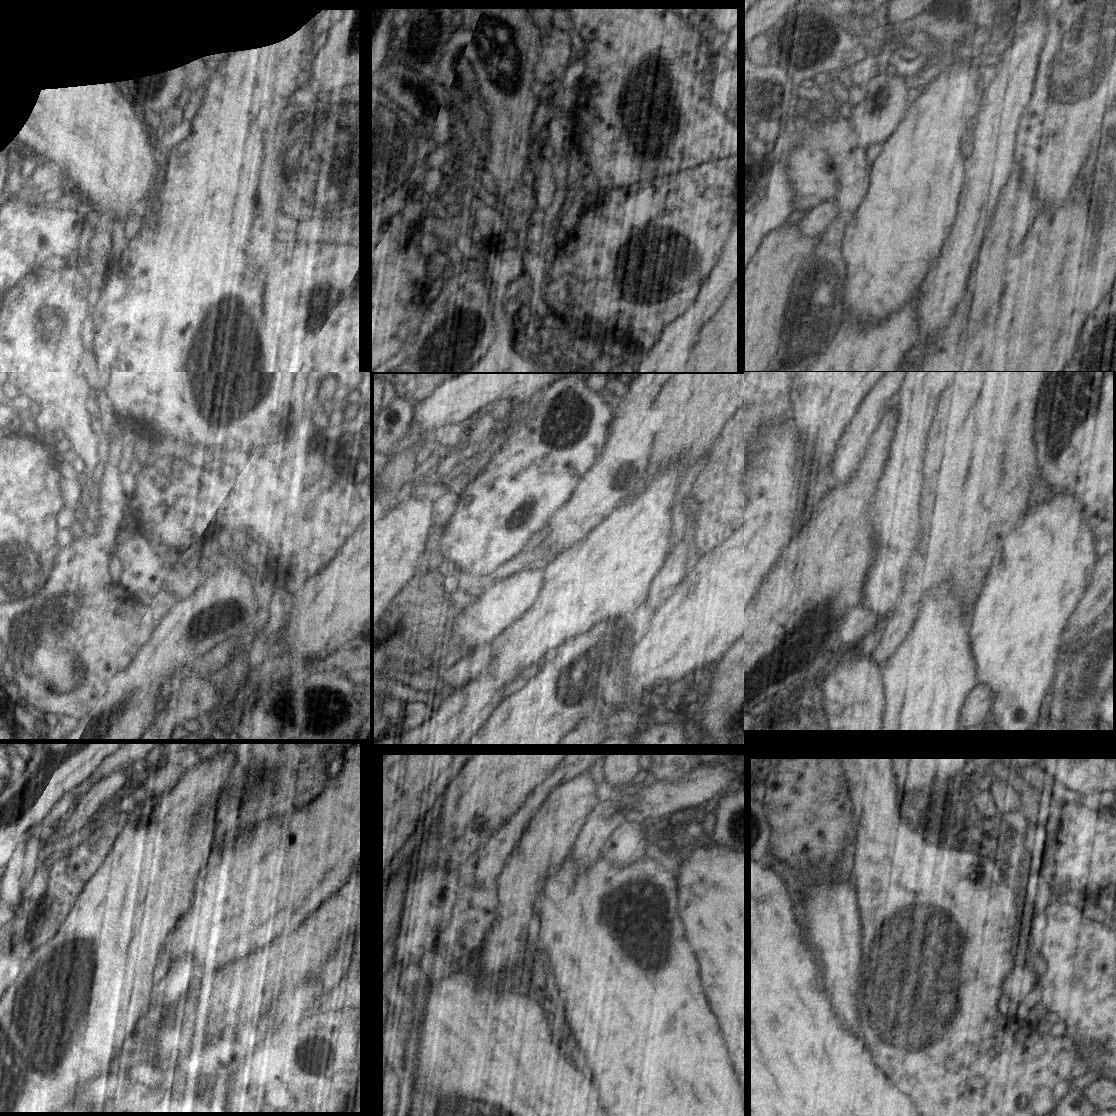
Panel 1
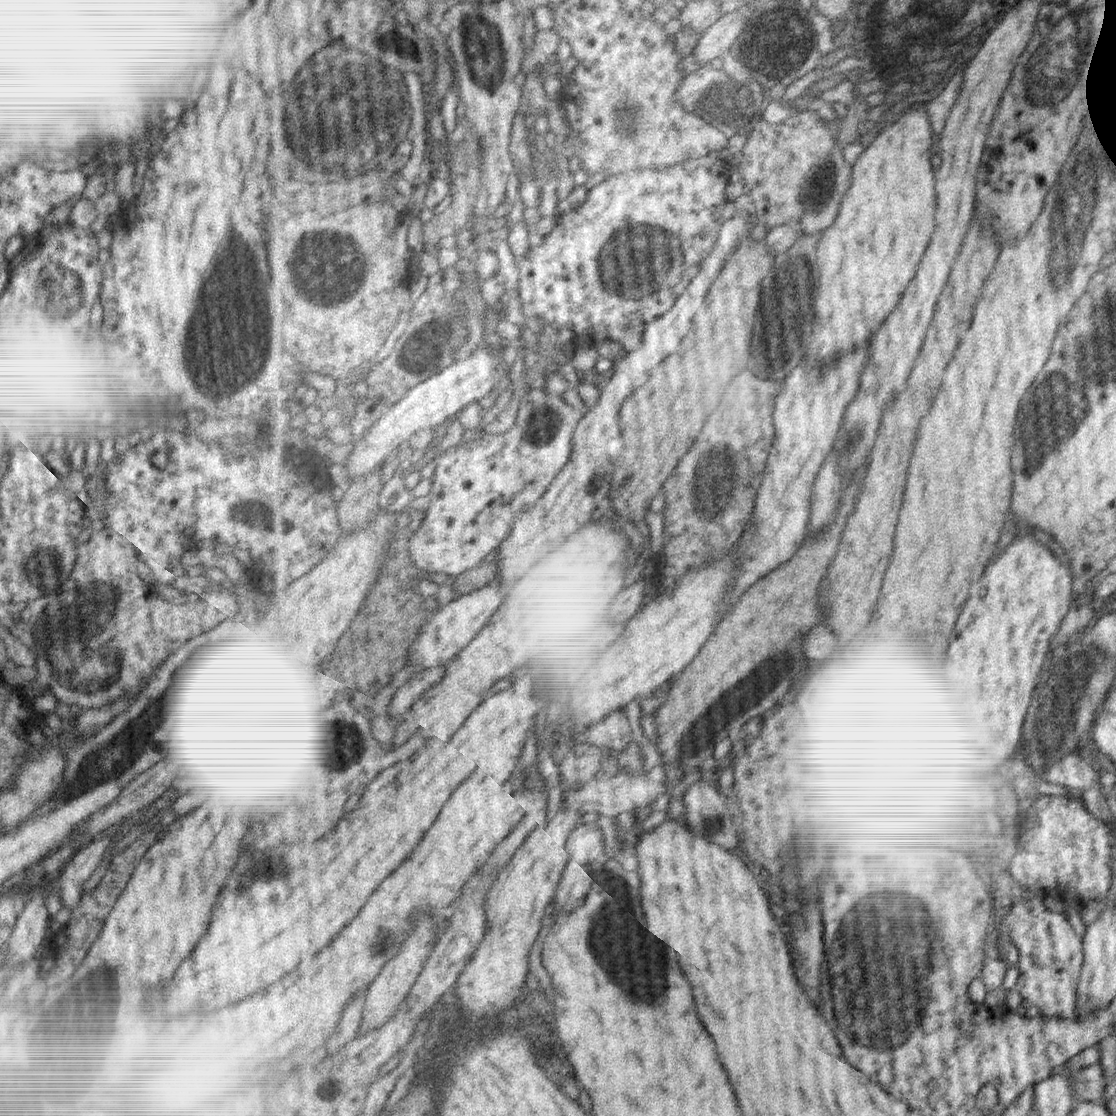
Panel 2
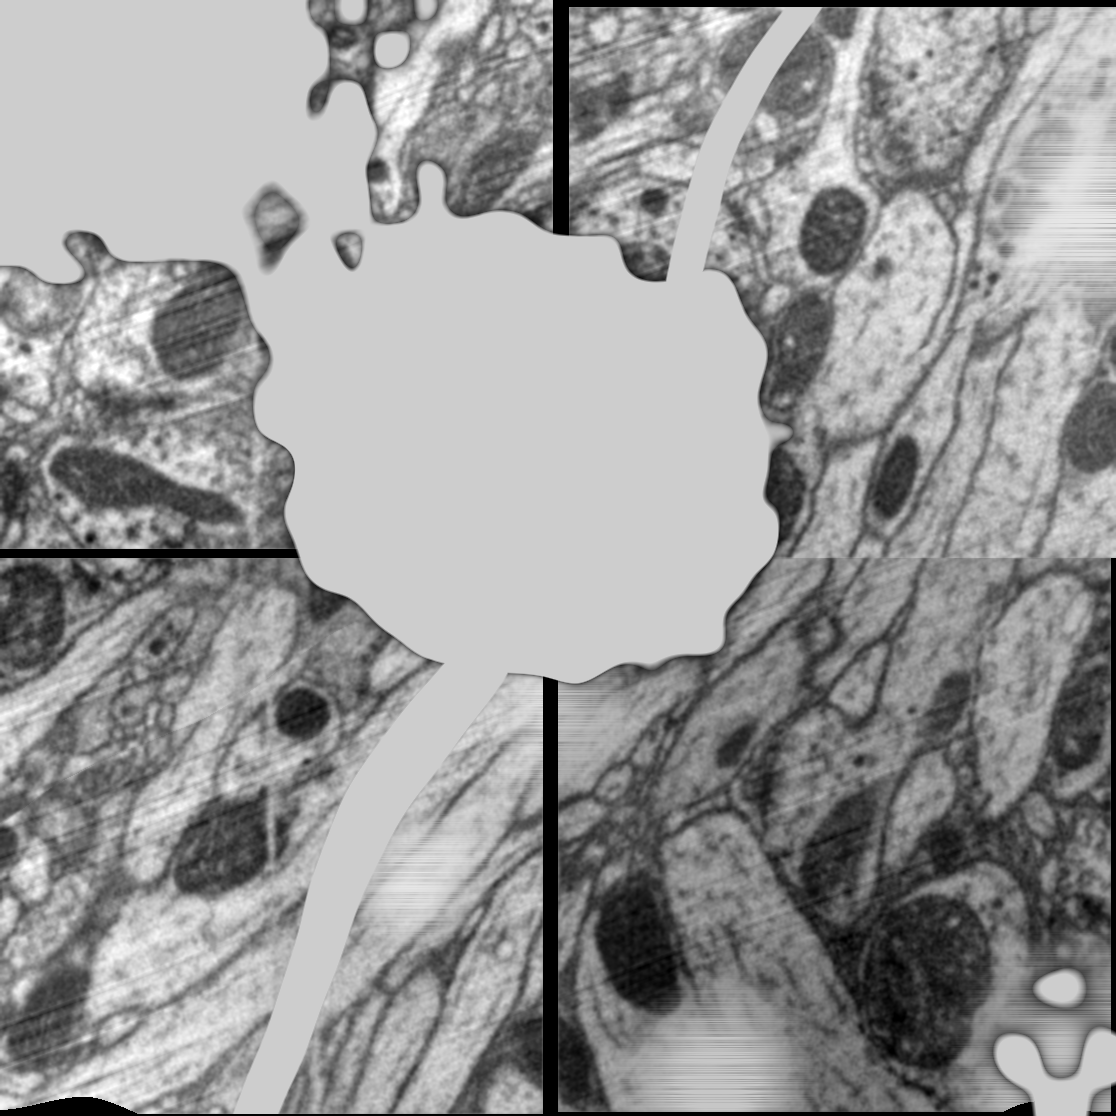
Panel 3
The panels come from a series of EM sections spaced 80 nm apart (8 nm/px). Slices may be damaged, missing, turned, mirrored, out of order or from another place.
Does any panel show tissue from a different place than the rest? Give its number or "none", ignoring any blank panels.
none

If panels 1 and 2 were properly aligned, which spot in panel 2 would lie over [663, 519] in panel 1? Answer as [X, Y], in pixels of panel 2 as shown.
[637, 523]

